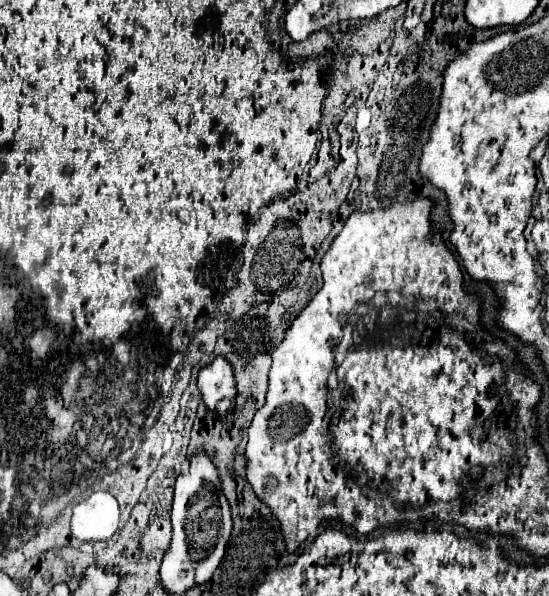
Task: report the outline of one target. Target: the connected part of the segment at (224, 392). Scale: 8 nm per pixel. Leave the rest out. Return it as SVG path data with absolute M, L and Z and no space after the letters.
M216 356L198 374L198 388L204 396L208 410L214 410L222 398L236 398L236 378L234 368L224 356Z

